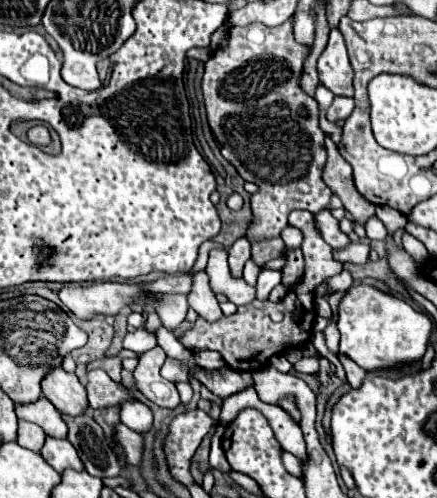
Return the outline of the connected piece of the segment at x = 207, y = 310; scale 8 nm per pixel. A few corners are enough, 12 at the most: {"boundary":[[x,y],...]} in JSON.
{"boundary":[[196,272],[190,306],[206,320],[222,316],[206,272]]}

